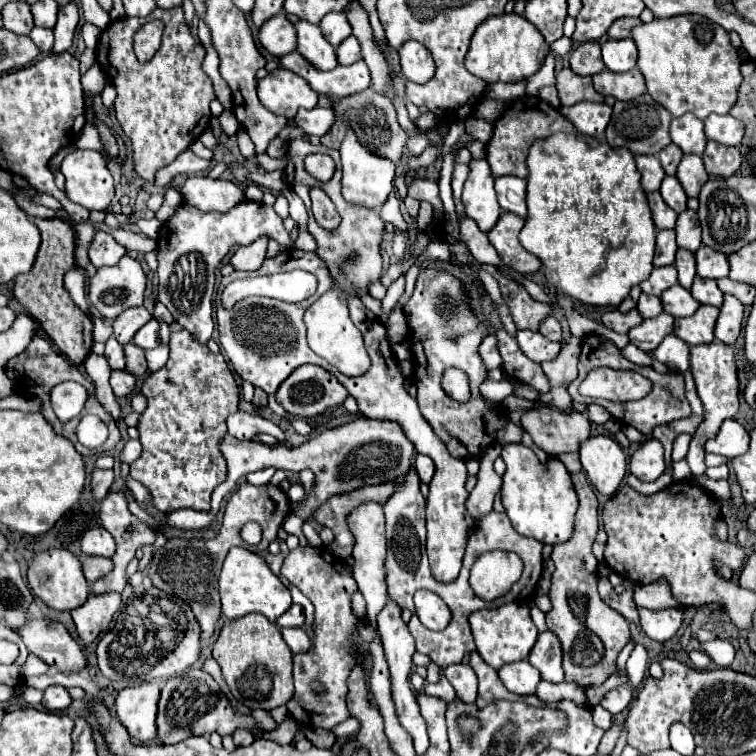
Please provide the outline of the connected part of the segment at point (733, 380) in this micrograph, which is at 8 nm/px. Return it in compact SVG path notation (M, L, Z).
M721 341L691 347L691 373L697 385L697 393L703 401L705 413L703 413L703 423L699 425L699 429L695 431L689 444L687 463L693 475L701 475L705 473L705 461L703 461L705 441L715 437L715 433L719 431L719 425L725 419L731 419L739 409L739 381L737 381L737 367L735 367L735 349Z

